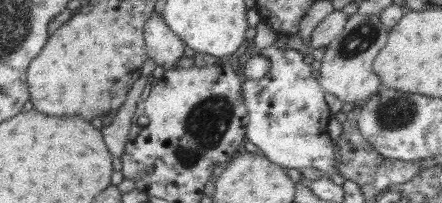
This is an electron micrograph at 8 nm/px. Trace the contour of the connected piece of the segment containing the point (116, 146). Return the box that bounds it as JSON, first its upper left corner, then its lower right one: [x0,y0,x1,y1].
[103,75,153,157]

